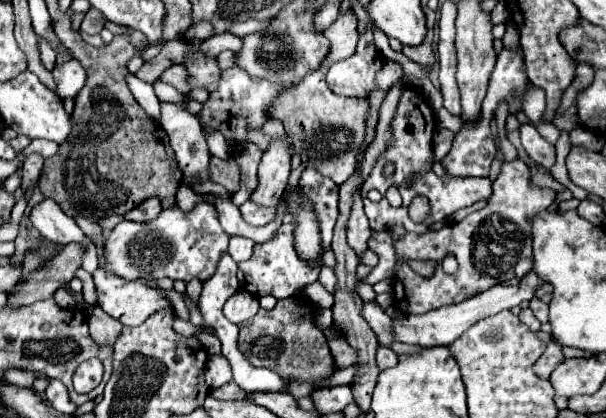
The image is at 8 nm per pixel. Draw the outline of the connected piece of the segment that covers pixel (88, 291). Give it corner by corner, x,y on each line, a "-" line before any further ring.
80,267
75,275
81,279
83,283
83,289
82,289
82,294
84,300
90,304
90,305
95,305
97,296
96,296
96,291
95,291
95,284
92,278
92,275
87,273
82,267

